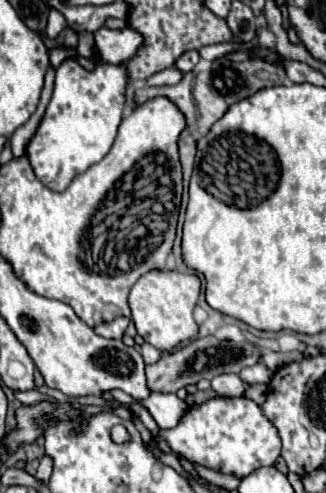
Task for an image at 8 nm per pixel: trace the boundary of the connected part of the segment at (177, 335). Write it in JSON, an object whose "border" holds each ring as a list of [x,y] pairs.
{"border":[[[153,269],[139,277],[139,281],[129,291],[129,307],[131,319],[137,327],[137,333],[145,339],[145,343],[157,347],[159,351],[173,351],[185,341],[197,337],[197,323],[193,319],[193,309],[197,305],[201,293],[201,281],[197,275],[169,271],[169,269]]]}

